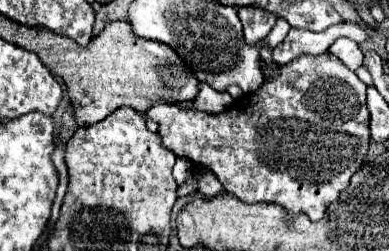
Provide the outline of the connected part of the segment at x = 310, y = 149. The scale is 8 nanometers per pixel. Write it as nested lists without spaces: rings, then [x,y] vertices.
[[[328,52],[320,56],[304,54],[294,58],[280,68],[280,74],[264,80],[254,94],[238,98],[228,110],[214,114],[214,162],[206,140],[210,132],[208,114],[184,110],[174,104],[158,104],[152,106],[150,112],[150,118],[158,122],[158,134],[164,148],[184,160],[190,160],[194,166],[210,170],[222,182],[224,190],[242,202],[270,202],[282,206],[288,212],[288,220],[296,214],[306,214],[312,222],[318,222],[326,208],[348,188],[352,174],[364,164],[370,142],[366,84],[356,76],[356,72],[348,70]]]

